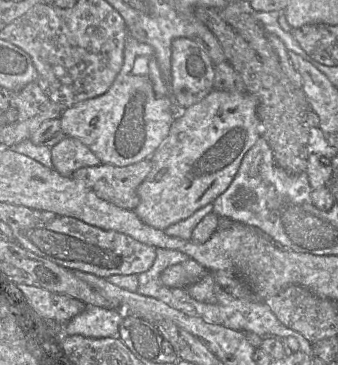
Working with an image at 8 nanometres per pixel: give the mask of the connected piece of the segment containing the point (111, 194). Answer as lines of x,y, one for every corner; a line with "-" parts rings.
149,158
124,167
100,163
80,168
71,177
93,190
99,198
120,208
134,210
139,204
137,188
151,168

